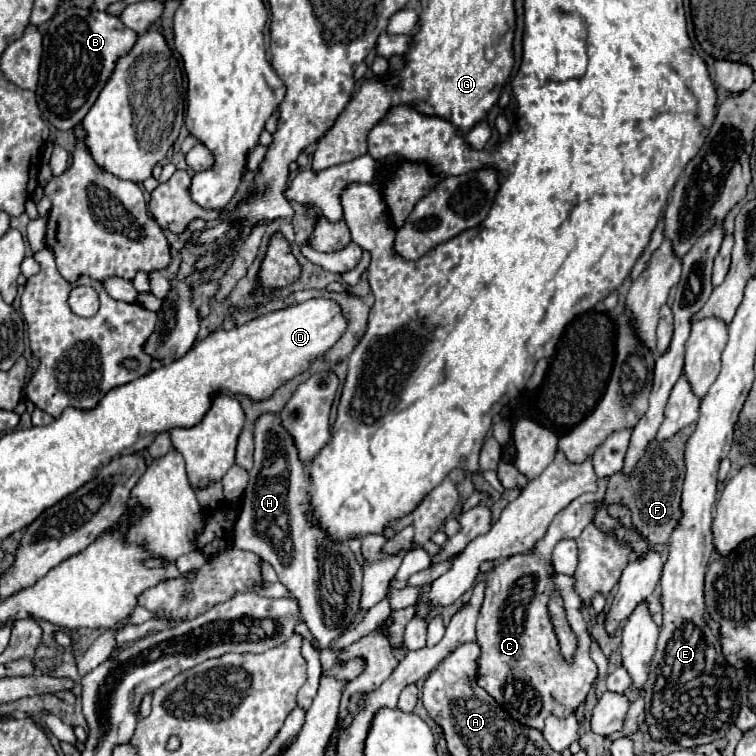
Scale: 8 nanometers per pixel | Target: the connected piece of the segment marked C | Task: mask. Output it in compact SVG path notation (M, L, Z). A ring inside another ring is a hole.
M608 478L598 480L598 492L582 494L576 498L568 508L558 512L552 520L546 536L534 544L524 554L516 554L496 566L492 572L486 574L486 596L478 616L478 644L482 648L480 668L478 668L478 684L520 724L528 724L530 728L542 730L544 720L550 716L550 690L568 690L552 694L552 714L568 716L574 712L578 704L584 701L594 676L596 664L588 654L590 648L590 634L588 624L582 614L582 600L576 596L576 580L570 576L560 576L552 568L552 548L556 542L564 538L578 538L580 532L592 522L594 516L594 502L602 502ZM552 592L558 592L564 600L566 620L572 632L578 638L576 656L572 660L564 660L560 656L560 644L556 640L556 632L552 628L552 618L548 612L548 602Z

